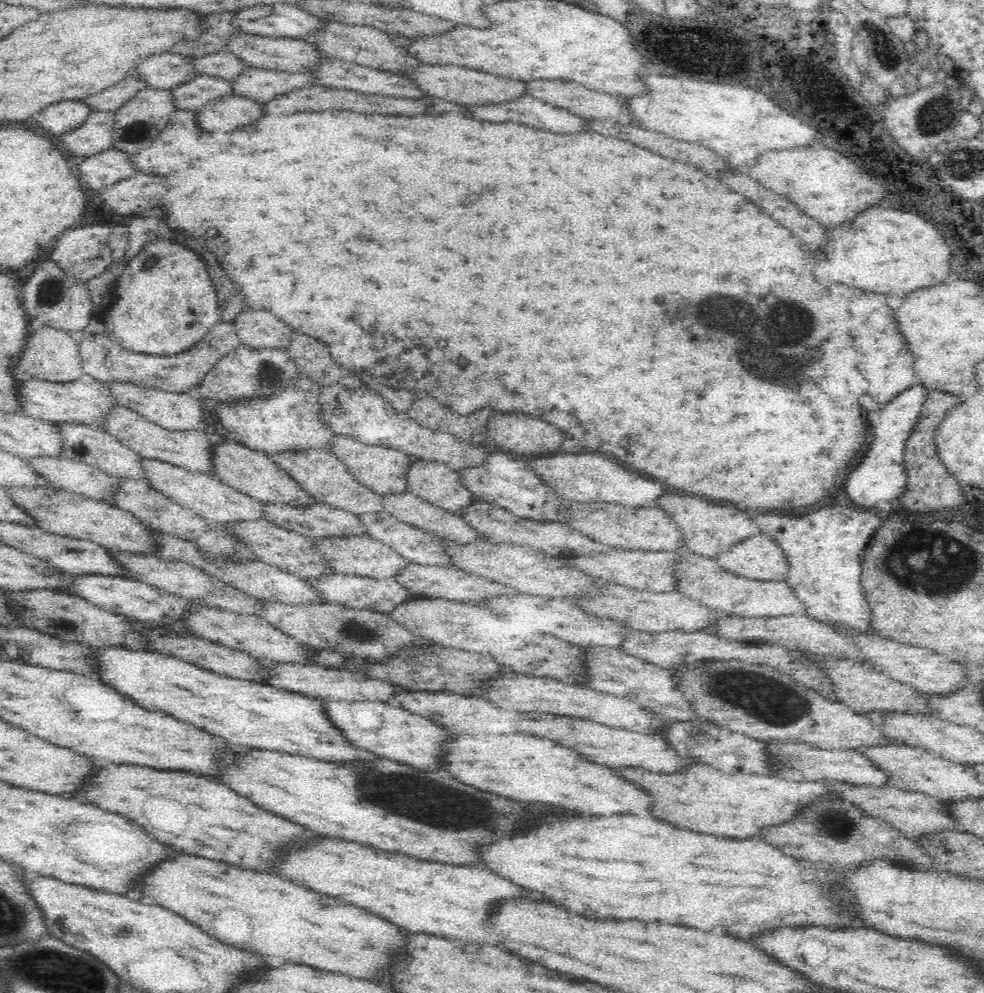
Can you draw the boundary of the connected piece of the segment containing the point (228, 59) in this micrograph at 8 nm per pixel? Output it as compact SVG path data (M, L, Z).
M227 50L193 58L195 74L219 77L227 81L233 81L239 75L238 72L241 73L245 68L246 64Z

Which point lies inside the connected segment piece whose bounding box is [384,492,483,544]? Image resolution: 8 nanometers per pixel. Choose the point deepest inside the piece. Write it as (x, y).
(409, 508)

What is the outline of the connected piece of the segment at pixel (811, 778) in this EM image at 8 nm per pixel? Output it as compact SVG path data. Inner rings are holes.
M766 741L768 751L774 763L790 763L792 770L776 772L776 776L798 782L842 782L849 786L865 786L866 788L886 788L890 783L890 771L874 764L870 757L854 750L822 750L807 744L795 742Z

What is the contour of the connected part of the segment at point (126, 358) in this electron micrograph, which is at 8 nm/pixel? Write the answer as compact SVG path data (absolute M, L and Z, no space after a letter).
M100 316L90 320L88 326L75 335L80 344L85 373L104 383L132 384L134 387L154 388L166 393L181 394L199 387L205 377L242 344L232 322L214 325L191 349L173 356L136 355L126 352L103 331Z

